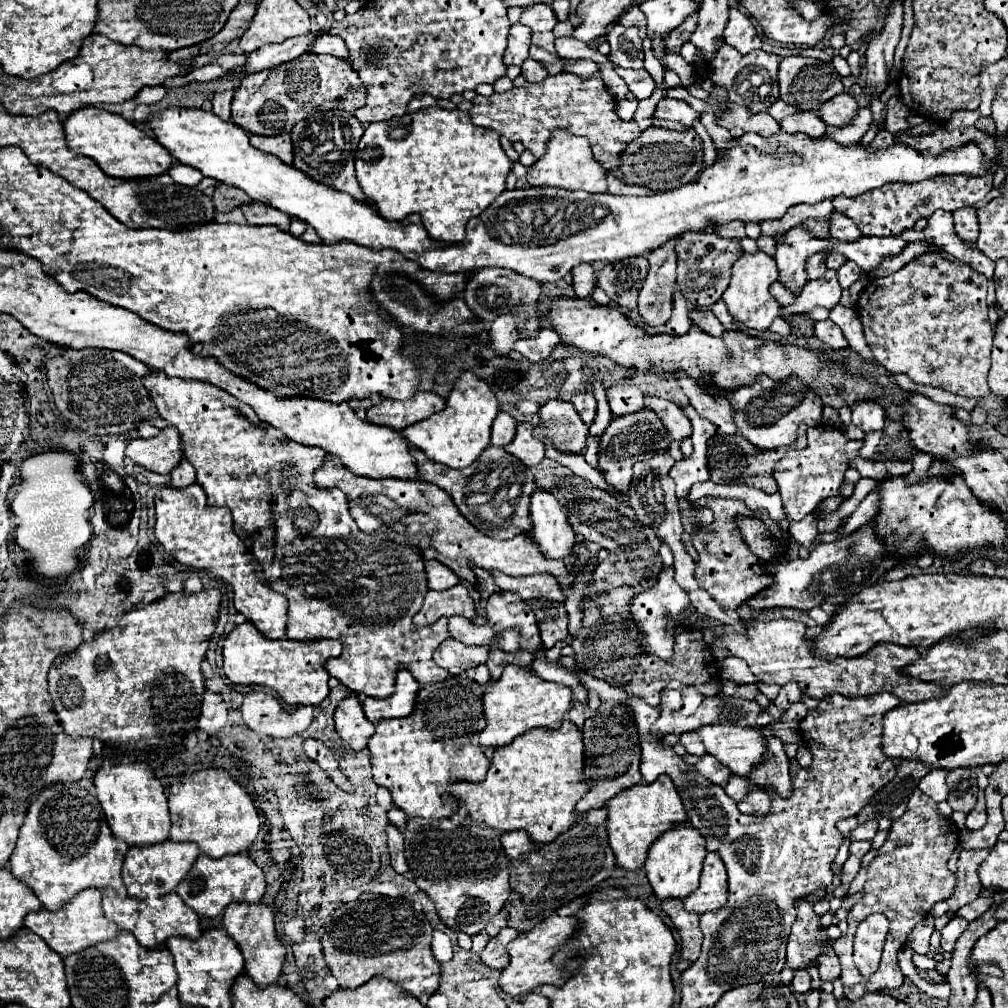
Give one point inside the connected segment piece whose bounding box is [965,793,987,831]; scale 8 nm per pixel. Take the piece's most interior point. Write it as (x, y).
(977, 818)

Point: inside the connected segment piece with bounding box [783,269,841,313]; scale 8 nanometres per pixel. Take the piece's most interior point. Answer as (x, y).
(825, 292)

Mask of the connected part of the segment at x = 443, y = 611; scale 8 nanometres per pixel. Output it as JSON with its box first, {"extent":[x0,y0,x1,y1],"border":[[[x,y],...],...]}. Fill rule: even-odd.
{"extent":[413,585,473,625],"border":[[[455,585],[445,591],[433,591],[429,589],[421,611],[413,617],[415,625],[429,625],[435,623],[439,617],[451,617],[451,615],[463,615],[467,619],[473,619],[473,601],[463,585]]]}

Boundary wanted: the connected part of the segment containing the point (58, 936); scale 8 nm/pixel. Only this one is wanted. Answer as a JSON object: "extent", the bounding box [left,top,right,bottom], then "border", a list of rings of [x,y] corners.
{"extent":[25,889,119,957],"border":[[[85,889],[81,895],[77,895],[77,899],[73,899],[73,903],[67,903],[57,913],[43,911],[43,909],[37,913],[29,913],[25,917],[25,927],[31,929],[33,933],[37,933],[39,937],[43,937],[45,943],[53,951],[57,951],[61,957],[67,957],[71,953],[79,953],[85,947],[93,947],[103,941],[111,941],[119,935],[119,927],[115,923],[107,921],[103,915],[101,891],[97,891],[97,889]]]}

